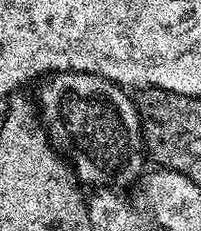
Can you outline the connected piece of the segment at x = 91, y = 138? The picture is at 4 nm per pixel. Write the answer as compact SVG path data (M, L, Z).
M77 71L53 73L40 85L40 122L52 146L66 157L81 184L104 185L115 175L132 179L141 174L140 166L144 159L146 163L146 155L140 134L140 114L136 112L133 96L125 88L109 79Z

